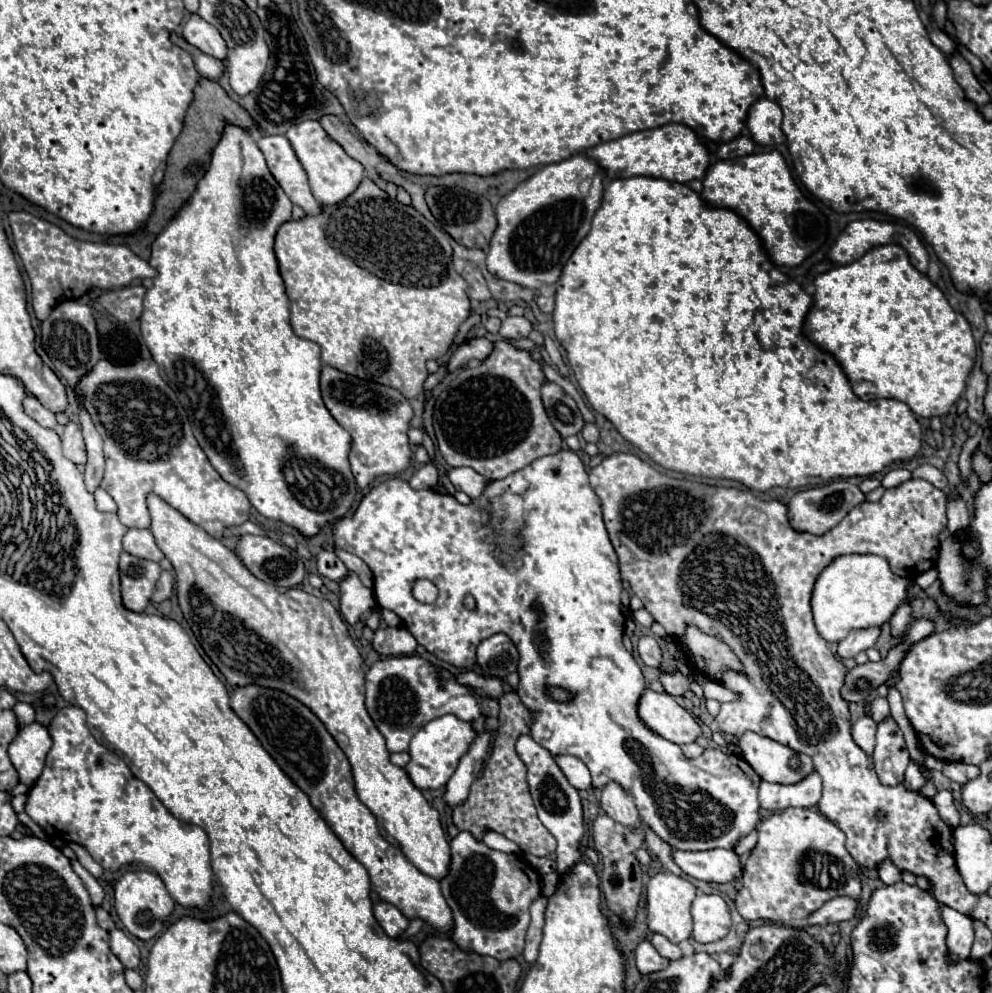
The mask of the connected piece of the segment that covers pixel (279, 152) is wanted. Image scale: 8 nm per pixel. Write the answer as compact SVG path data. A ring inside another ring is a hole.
M262 136L258 142L258 148L262 150L268 168L280 188L286 192L286 196L300 206L306 214L320 214L320 204L310 192L306 172L302 164L298 162L290 142L286 136Z

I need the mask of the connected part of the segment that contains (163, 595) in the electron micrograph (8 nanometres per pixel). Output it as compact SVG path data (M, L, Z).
M162 572L160 580L156 584L156 590L152 594L152 602L158 604L158 602L168 600L172 596L172 588L174 588L174 576L170 572Z

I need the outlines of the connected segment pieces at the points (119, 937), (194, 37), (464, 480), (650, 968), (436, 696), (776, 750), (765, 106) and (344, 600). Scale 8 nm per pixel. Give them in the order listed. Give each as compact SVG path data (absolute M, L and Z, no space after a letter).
M118 928L110 932L110 950L118 956L118 960L124 964L124 968L138 968L138 964L140 964L140 950Z
M190 16L188 22L184 24L182 34L192 46L200 48L204 54L210 54L210 56L220 58L220 60L226 58L224 38L220 36L220 32L212 24L202 20L200 16Z
M452 468L448 472L448 478L456 490L468 494L470 498L478 498L488 484L488 480L472 468Z
M648 940L638 944L638 948L636 948L636 966L638 966L640 974L652 974L652 972L664 970L668 964L670 962L666 958L662 958Z
M398 656L374 662L366 672L366 710L384 736L388 752L406 752L416 730L434 718L446 714L464 722L480 718L480 708L472 692L452 672L422 656Z
M748 732L738 740L744 752L744 760L756 770L756 774L766 782L776 784L796 784L814 772L812 758L790 750L788 746L764 738L760 734Z
M760 98L750 106L748 112L748 130L752 140L760 146L776 146L786 140L780 124L782 124L782 110L776 102L768 98Z
M354 572L348 574L344 582L340 582L340 612L348 624L356 624L360 614L372 610L376 606L374 592L358 580Z

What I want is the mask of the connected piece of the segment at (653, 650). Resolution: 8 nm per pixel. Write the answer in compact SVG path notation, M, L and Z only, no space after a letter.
M642 636L638 642L638 654L648 666L660 666L662 662L662 646L654 636Z

